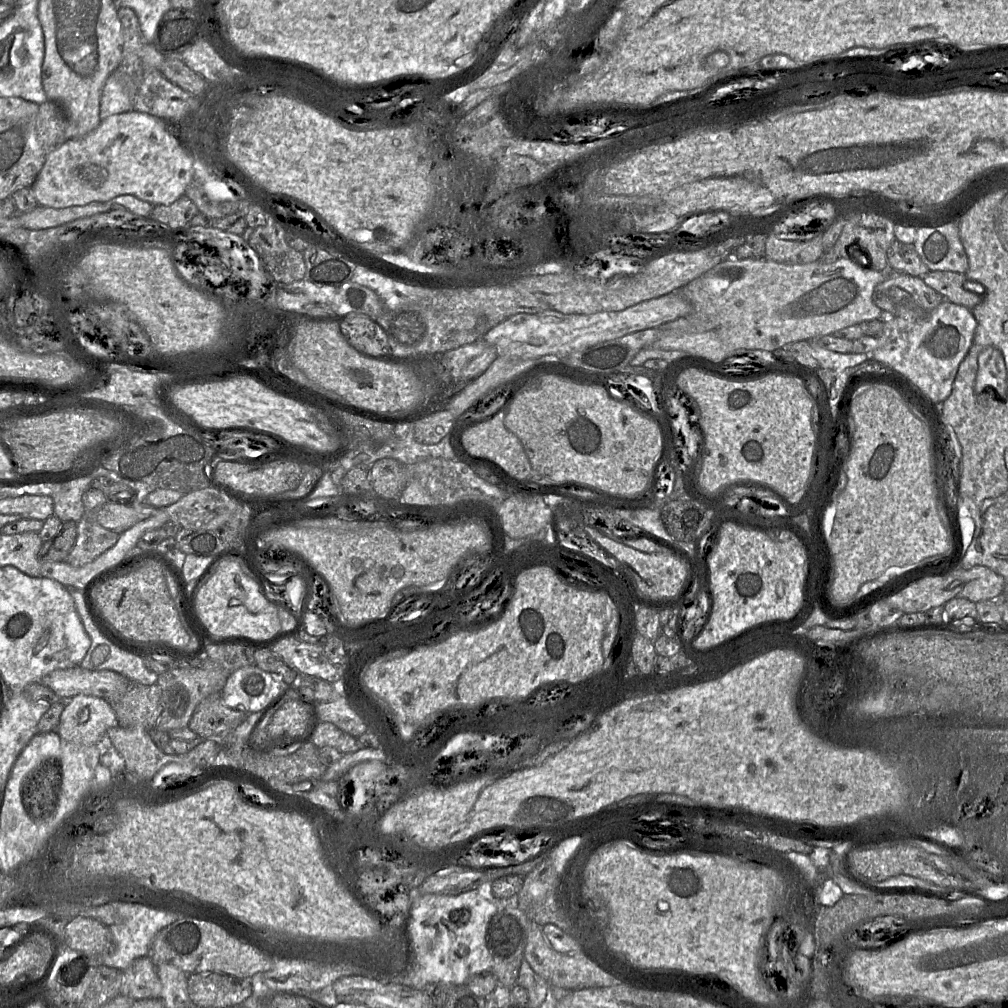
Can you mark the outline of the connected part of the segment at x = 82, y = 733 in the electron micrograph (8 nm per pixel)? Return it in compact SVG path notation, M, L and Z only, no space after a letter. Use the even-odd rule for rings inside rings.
M77 695L65 702L57 733L62 740L95 745L108 729L118 726L115 712L103 698Z

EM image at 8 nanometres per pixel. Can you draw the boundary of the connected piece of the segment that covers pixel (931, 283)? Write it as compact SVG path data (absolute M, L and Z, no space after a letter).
M929 271L923 280L932 289L943 295L945 301L973 309L982 302L983 294L964 288L966 275L952 271Z

